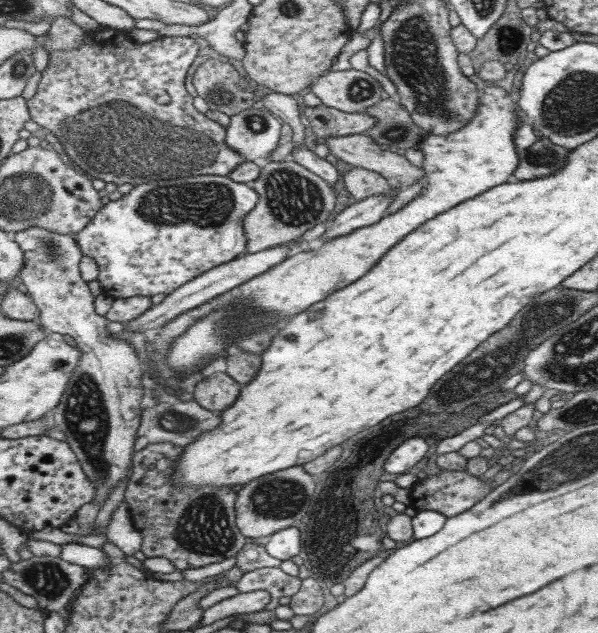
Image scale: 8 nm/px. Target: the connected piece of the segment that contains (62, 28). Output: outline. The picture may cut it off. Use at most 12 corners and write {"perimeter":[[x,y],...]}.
{"perimeter":[[69,17],[53,21],[42,41],[47,53],[77,49],[85,32]]}

